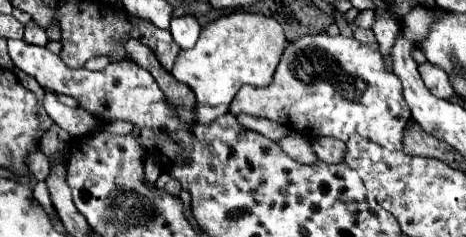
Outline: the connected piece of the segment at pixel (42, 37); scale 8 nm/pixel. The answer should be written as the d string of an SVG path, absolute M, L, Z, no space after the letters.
M30 21L30 23L26 25L24 41L28 41L28 43L34 43L34 45L46 45L46 43L48 43L46 29L44 29L42 25L38 25L36 21Z

